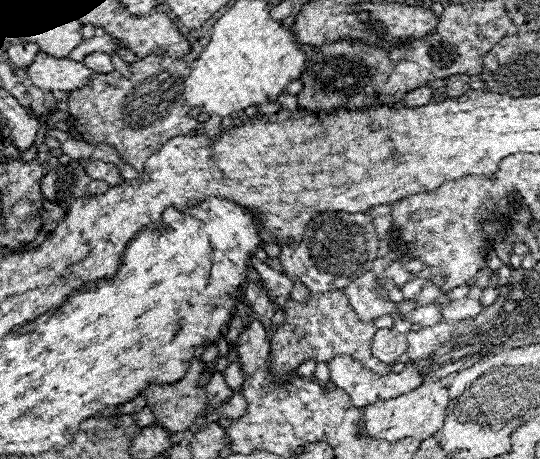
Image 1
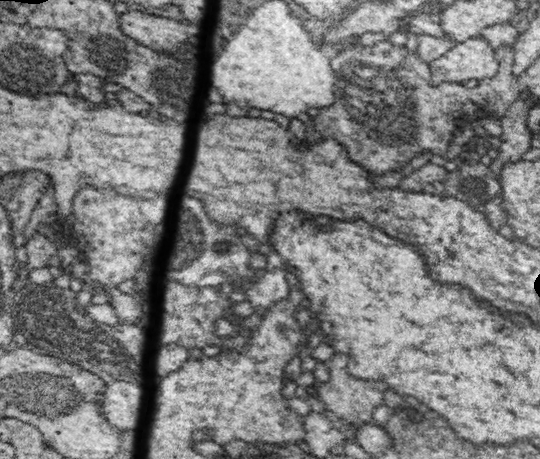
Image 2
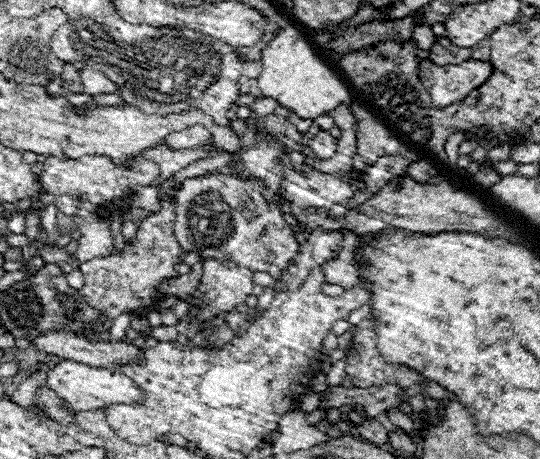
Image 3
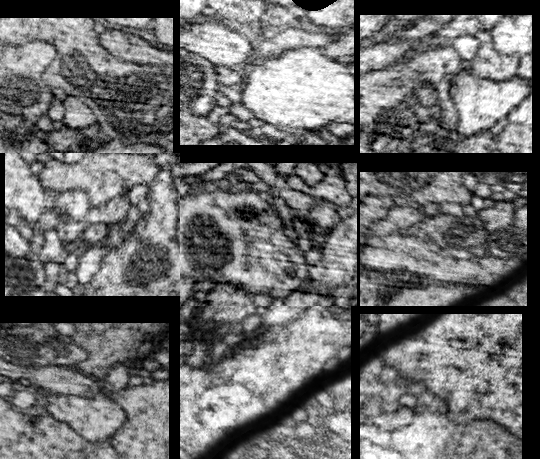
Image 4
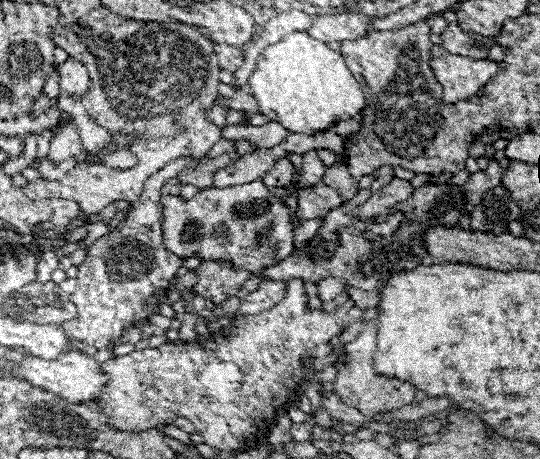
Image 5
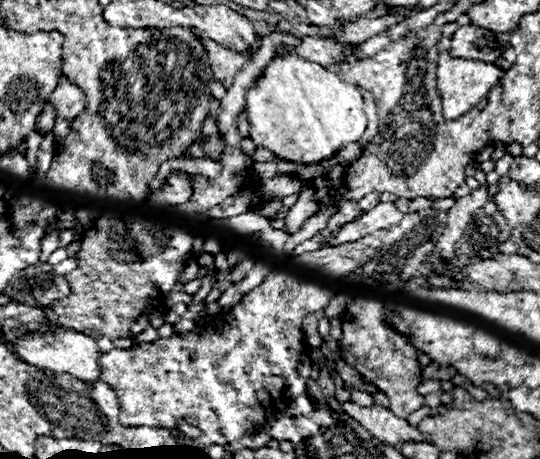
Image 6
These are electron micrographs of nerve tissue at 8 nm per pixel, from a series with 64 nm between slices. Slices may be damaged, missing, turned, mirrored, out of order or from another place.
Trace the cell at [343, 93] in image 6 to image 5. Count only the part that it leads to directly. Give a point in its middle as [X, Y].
[304, 84]

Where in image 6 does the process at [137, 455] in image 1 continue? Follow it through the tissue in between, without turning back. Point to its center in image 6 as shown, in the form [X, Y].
[420, 453]

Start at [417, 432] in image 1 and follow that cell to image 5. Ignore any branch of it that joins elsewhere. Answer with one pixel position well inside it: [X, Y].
[75, 377]

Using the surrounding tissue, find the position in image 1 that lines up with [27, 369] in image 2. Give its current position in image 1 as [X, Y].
[528, 363]

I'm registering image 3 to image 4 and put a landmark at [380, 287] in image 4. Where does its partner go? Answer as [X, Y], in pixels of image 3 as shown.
[379, 247]

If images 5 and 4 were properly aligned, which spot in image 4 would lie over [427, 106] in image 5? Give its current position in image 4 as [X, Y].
[436, 138]

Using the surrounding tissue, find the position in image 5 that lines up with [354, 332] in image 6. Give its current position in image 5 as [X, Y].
[350, 371]

